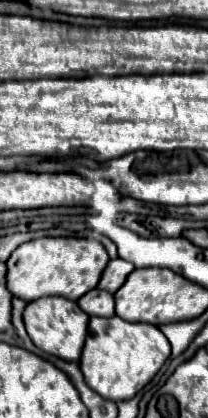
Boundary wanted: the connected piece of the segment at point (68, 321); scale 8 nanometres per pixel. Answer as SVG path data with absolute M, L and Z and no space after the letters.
M61 296L33 300L27 304L27 308L23 312L23 320L25 320L25 328L37 348L41 348L43 352L53 354L57 358L63 358L63 360L71 360L71 362L79 360L81 348L87 338L89 316L77 306L77 302L61 298Z

